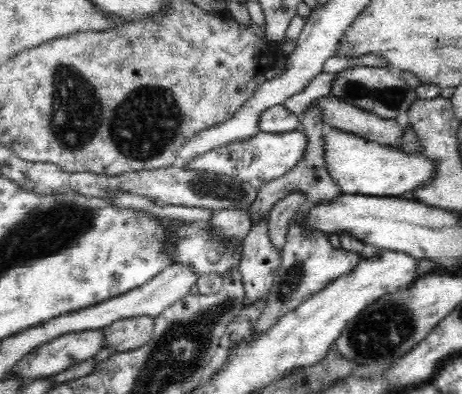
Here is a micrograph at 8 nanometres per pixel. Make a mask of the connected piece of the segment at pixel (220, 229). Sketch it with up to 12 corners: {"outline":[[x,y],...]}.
{"outline":[[248,208],[219,209],[209,222],[240,242],[253,226]]}

